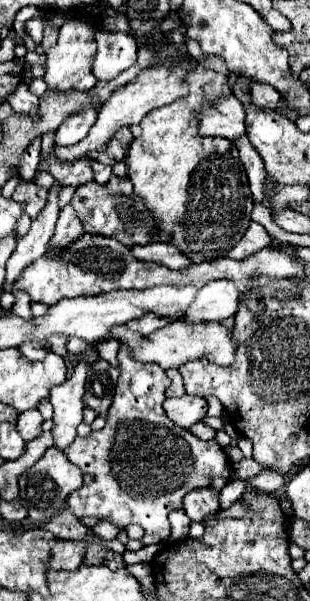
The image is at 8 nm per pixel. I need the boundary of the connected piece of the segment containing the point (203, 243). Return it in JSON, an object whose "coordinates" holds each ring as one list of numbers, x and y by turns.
{"coordinates":[[199,66,187,76,187,84,191,90,187,98,181,98,159,110,151,110,141,120,143,134,133,140,125,164,127,178,131,178,135,194,143,198,147,210,153,212,155,222,159,224,159,240,179,248,179,252,187,254,187,258,191,258,193,264,201,264,205,260,225,256,225,252,229,252,241,240,243,232,251,224,253,196,235,144,231,144,229,140,207,140,201,138,197,132,197,114,201,104,205,100,219,98,219,92,229,92,227,78,223,74]]}

